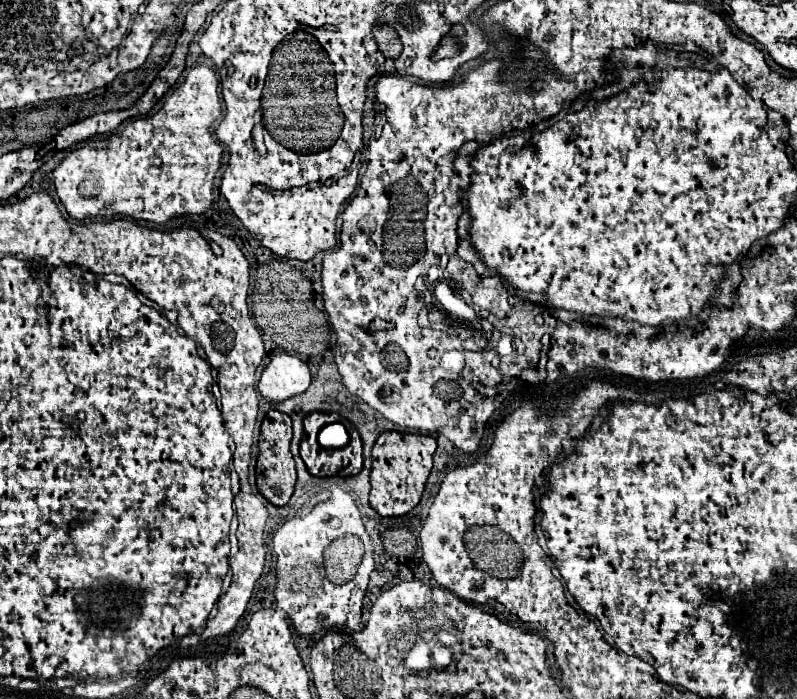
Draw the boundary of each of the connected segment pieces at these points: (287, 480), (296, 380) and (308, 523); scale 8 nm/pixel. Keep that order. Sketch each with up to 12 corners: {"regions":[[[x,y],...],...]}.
{"regions":[[[268,411],[258,441],[258,491],[286,505],[296,483],[292,419]],[[274,353],[258,391],[284,401],[308,389],[308,365]],[[342,493],[274,535],[276,607],[298,635],[360,631],[374,569],[332,585],[324,549],[364,521]]]}

